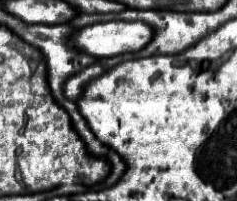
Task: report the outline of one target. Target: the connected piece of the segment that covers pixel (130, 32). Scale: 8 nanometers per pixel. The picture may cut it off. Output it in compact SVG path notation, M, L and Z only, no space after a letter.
M109 21L79 29L73 35L71 45L83 53L87 51L89 55L101 59L141 51L147 43L151 43L151 39L153 27L147 27L147 23Z

